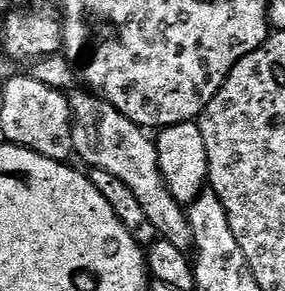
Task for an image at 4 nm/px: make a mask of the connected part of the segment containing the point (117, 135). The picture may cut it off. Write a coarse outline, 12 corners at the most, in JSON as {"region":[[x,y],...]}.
{"region":[[92,93],[71,98],[76,153],[135,192],[164,241],[192,251],[156,141]]}

